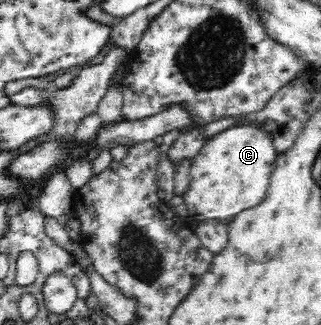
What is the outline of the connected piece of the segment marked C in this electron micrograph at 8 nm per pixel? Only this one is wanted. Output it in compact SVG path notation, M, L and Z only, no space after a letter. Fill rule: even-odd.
M248 118L244 123L216 133L191 159L190 181L182 195L189 215L197 221L233 221L233 217L266 196L279 152L271 143L271 136Z

